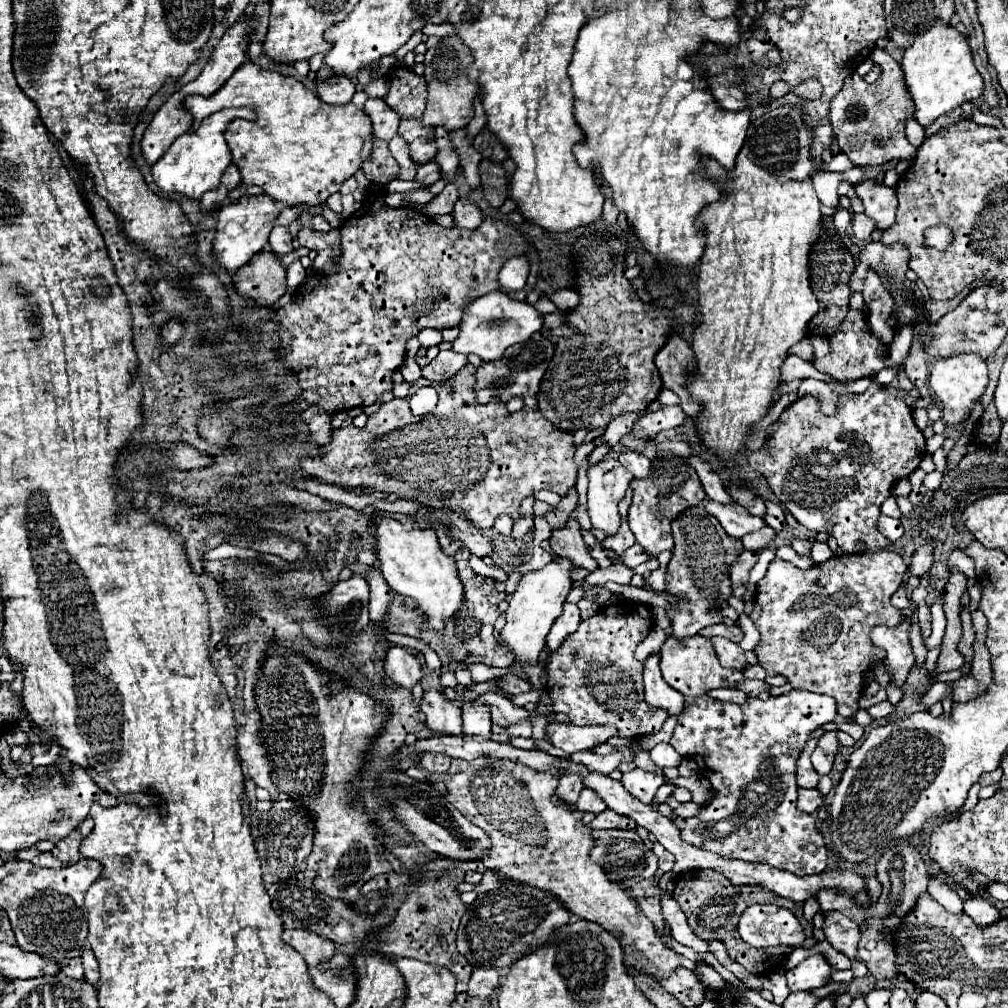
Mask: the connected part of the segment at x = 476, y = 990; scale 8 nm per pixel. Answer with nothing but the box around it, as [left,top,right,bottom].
[468,969,500,997]

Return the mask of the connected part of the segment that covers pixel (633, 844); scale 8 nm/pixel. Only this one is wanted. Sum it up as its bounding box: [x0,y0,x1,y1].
[592,829,658,887]

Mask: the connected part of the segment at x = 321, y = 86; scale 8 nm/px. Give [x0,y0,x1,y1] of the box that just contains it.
[316,79,354,105]

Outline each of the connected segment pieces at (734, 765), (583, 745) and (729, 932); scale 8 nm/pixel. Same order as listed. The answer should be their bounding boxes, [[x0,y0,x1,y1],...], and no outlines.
[[670,689,838,875],[546,723,618,755],[672,869,812,975]]

